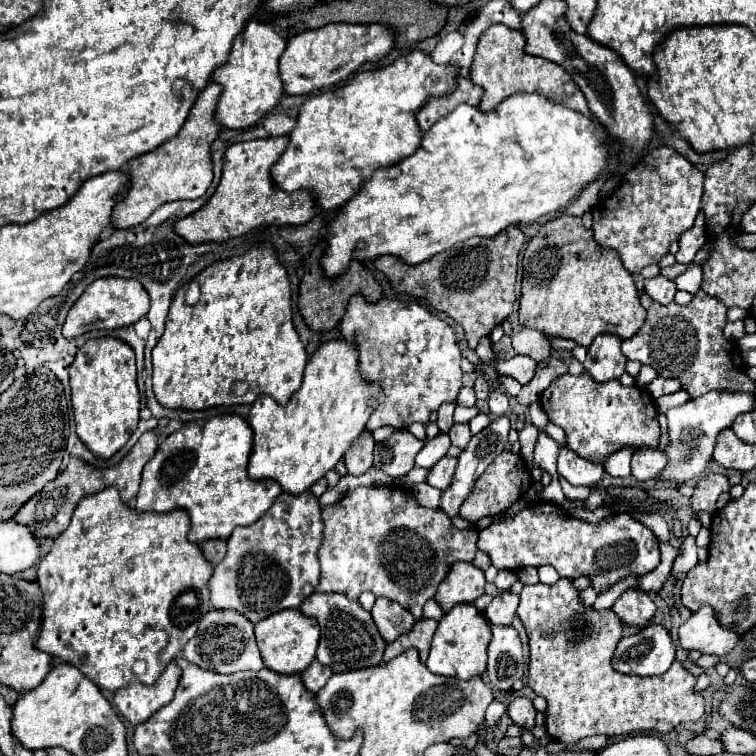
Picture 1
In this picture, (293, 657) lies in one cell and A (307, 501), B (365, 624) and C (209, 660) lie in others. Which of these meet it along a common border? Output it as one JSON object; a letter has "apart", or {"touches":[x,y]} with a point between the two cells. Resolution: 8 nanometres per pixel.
{"A":{"touches":[276,612]},"B":{"touches":[318,626]},"C":{"touches":[257,646]}}

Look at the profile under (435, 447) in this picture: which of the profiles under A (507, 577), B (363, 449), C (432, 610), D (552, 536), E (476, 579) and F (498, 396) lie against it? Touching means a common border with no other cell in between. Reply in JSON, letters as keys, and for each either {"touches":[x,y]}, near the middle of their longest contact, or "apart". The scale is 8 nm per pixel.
{"A":"apart","B":"apart","C":"apart","D":"apart","E":"apart","F":"apart"}

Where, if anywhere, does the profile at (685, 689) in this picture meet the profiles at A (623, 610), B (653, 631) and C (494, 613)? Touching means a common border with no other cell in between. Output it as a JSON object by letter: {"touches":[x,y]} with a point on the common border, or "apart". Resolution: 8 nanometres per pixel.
{"A":{"touches":[617,615]},"B":{"touches":[630,673]},"C":{"touches":[517,604]}}

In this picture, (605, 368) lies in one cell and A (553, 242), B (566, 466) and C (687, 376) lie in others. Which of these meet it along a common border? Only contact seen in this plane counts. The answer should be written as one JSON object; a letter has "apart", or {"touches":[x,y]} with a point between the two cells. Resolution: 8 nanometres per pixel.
{"A":{"touches":[604,333]},"B":"apart","C":{"touches":[622,351]}}

